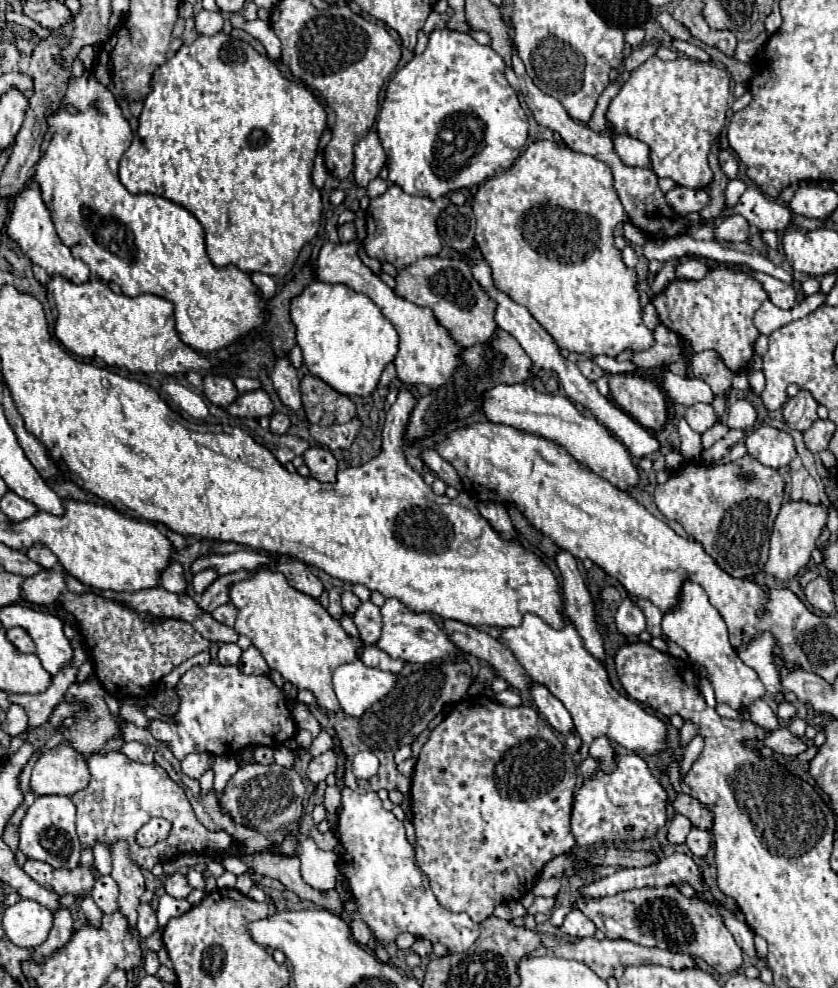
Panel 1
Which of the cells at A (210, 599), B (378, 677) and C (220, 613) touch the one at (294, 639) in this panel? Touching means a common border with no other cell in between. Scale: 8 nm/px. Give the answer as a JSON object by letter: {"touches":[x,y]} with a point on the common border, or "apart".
{"A":{"touches":[233,583]},"B":{"touches":[331,681]},"C":{"touches":[236,612]}}

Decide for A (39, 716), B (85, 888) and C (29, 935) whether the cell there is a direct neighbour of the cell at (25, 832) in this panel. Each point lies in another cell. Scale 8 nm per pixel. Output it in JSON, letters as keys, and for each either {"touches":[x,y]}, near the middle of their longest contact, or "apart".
{"A":"apart","B":{"touches":[53,865]},"C":"apart"}

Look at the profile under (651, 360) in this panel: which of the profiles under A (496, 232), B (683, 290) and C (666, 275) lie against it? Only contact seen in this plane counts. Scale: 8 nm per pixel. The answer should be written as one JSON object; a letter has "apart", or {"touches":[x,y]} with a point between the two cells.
{"A":{"touches":[647,347]},"B":{"touches":[674,333]},"C":"apart"}

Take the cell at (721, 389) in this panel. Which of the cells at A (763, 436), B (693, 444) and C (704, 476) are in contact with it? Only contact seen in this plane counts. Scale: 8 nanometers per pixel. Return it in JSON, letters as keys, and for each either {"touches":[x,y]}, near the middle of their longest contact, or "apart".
{"A":"apart","B":"apart","C":"apart"}

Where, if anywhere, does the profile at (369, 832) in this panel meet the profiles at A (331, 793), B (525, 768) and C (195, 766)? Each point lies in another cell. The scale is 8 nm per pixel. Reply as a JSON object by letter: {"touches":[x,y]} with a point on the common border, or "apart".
{"A":{"touches":[341,802]},"B":{"touches":[434,893]},"C":"apart"}

